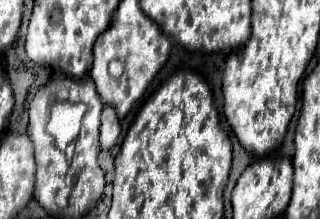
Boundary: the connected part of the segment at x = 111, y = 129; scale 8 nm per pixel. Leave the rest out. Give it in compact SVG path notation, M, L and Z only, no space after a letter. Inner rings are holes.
M105 105L101 115L101 149L111 149L121 133L121 125L117 119L117 113L111 105Z

